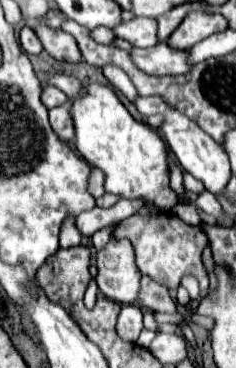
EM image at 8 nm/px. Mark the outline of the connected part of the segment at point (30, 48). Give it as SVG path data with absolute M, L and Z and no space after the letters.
M27 25L19 31L19 41L21 41L21 47L23 47L23 51L25 51L27 55L39 55L39 53L43 51L39 37L37 37L35 31L33 31L31 27L27 27Z

